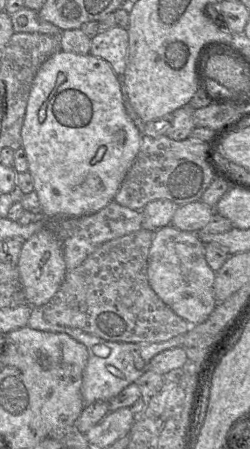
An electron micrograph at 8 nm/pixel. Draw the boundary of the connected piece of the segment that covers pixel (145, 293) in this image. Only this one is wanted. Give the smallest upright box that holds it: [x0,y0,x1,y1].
[41,229,191,343]

